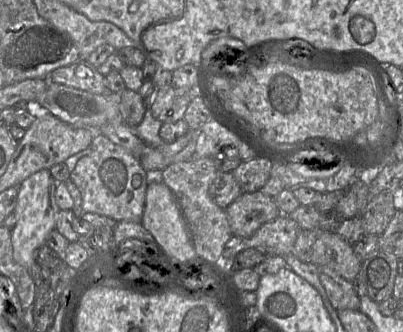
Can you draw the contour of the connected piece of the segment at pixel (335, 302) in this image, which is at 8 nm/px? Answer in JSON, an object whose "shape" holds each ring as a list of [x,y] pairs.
{"shape":[[[318,266],[318,274],[334,309],[359,310],[360,297],[355,292],[352,281],[344,279],[329,267]]]}

